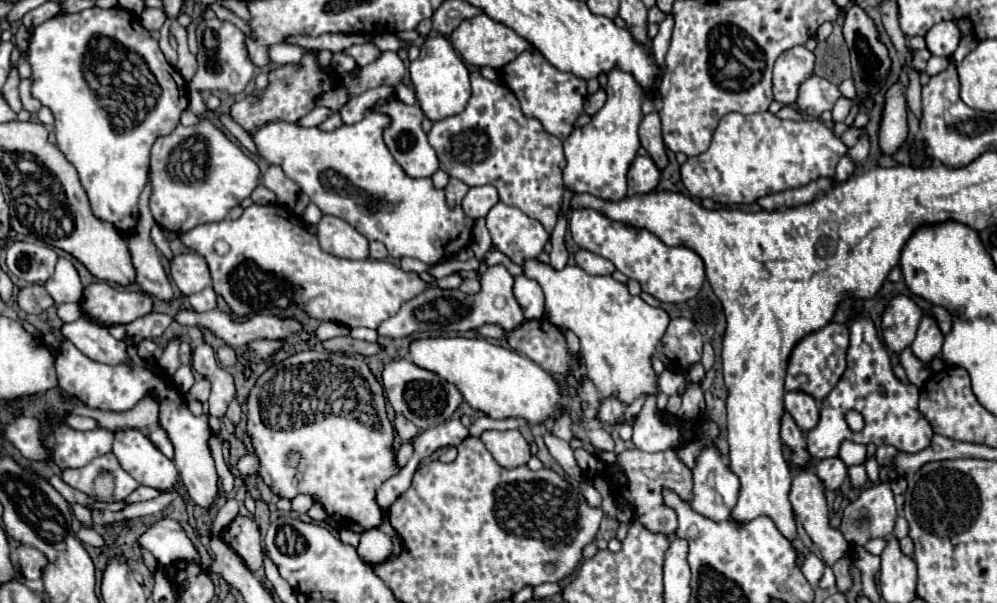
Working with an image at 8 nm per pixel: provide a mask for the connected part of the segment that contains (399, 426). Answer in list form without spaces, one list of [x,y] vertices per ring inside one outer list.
[[[397,416],[395,418],[395,430],[397,430],[397,434],[401,436],[401,440],[403,442],[411,442],[417,434],[419,434],[419,428],[415,428],[415,424],[411,424],[407,418],[403,418],[403,416]]]

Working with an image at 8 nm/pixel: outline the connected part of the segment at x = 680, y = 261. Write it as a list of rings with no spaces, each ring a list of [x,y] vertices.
[[[591,208],[573,210],[569,220],[569,230],[573,234],[573,240],[583,250],[589,250],[593,254],[611,260],[619,272],[623,272],[631,280],[637,280],[643,292],[655,296],[661,302],[689,300],[701,290],[705,282],[703,260],[693,250],[685,246],[669,248],[655,234],[635,226],[627,226],[623,222],[611,222],[607,216]]]

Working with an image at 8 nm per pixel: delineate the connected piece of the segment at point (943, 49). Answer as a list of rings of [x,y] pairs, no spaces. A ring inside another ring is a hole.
[[[953,20],[935,24],[925,36],[927,48],[935,56],[951,56],[955,52],[955,48],[957,48],[959,40],[961,40],[961,32],[959,32],[959,28],[957,28],[957,24]]]

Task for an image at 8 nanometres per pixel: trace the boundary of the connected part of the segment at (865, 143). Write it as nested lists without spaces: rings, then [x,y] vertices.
[[[861,136],[859,142],[853,148],[849,148],[849,156],[855,164],[863,164],[867,160],[867,154],[869,154],[869,138]]]

